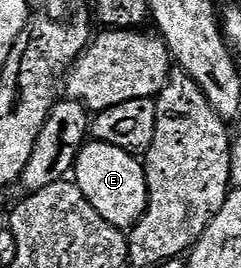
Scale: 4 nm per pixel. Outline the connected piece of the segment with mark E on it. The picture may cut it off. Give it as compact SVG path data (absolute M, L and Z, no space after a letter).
M88 141L79 148L79 156L75 158L75 170L73 172L73 181L85 193L89 205L109 221L109 225L120 229L130 229L143 218L147 211L147 172L144 164L139 163L132 152L125 149L117 149L117 145L105 145L98 141Z

